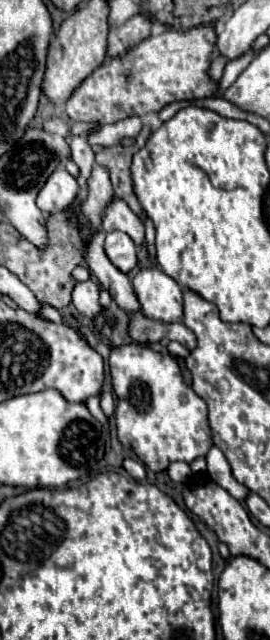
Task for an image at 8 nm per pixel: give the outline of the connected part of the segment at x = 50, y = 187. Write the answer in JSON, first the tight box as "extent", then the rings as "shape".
{"extent":[37,167,79,213],"shape":[[[59,167],[49,175],[45,185],[41,187],[37,195],[37,205],[45,213],[59,213],[73,203],[77,189],[79,187],[75,177],[67,169]]]}

